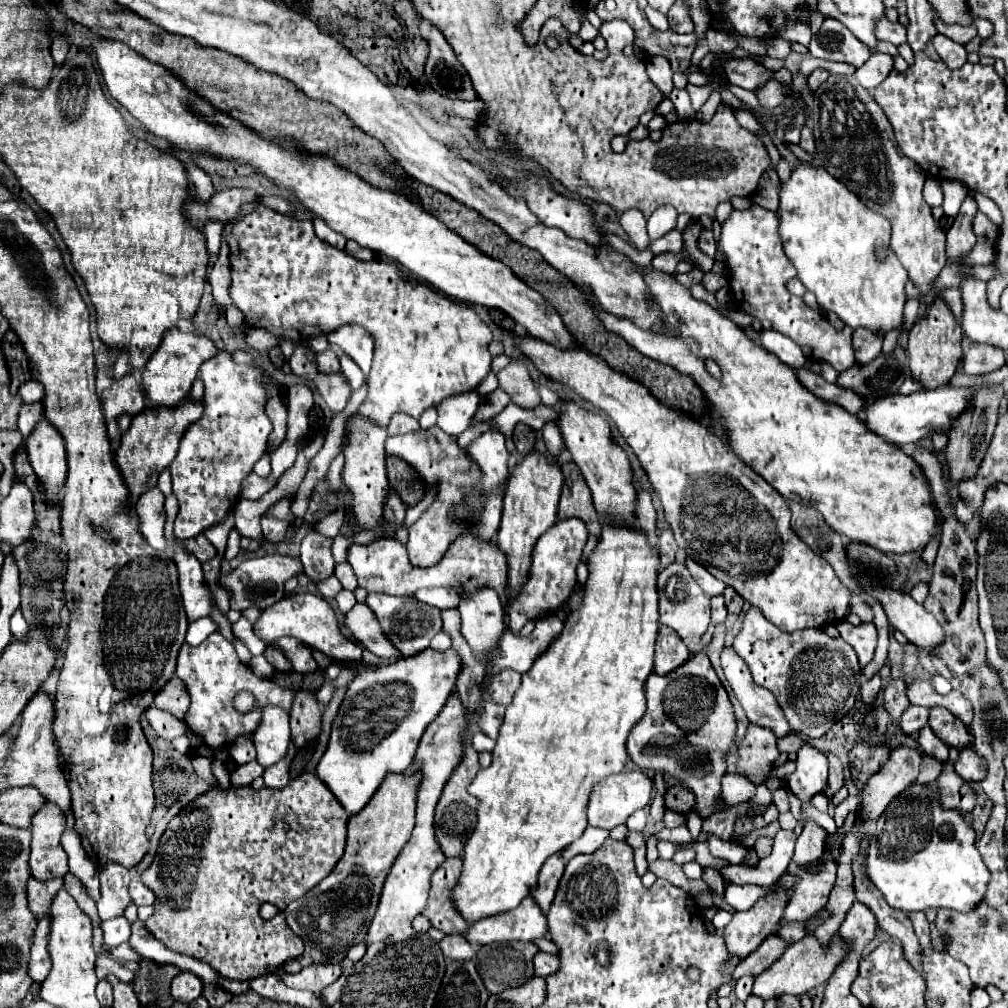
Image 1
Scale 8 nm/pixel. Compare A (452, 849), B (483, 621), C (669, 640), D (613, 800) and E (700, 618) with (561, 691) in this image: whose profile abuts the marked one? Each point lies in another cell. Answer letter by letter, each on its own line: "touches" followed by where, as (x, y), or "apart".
A: touches (475, 811)
B: touches (546, 649)
C: touches (654, 648)
D: touches (591, 792)
E: touches (658, 596)

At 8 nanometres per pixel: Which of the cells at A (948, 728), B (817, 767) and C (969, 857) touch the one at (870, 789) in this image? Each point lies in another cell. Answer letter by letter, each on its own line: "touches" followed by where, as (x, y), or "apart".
A: apart
B: apart
C: touches (891, 802)

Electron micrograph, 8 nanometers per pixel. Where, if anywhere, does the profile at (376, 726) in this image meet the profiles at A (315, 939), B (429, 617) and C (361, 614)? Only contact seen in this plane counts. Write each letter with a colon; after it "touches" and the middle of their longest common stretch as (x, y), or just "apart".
A: touches (377, 790)
B: touches (416, 653)
C: touches (394, 661)

